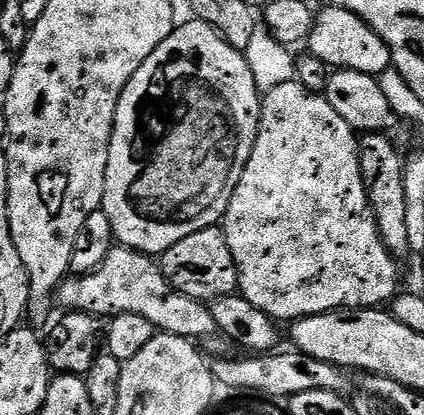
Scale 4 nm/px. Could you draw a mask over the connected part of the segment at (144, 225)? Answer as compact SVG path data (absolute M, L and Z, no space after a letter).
M201 21L193 22L183 27L182 24L175 26L173 33L159 45L156 53L152 53L152 57L148 57L148 61L136 69L116 105L112 141L108 149L108 169L104 177L104 197L100 210L106 214L108 221L112 221L112 233L121 246L143 251L151 257L161 257L168 249L172 249L172 245L176 245L176 241L184 241L184 237L200 233L200 229L221 224L226 216L228 201L232 201L232 193L236 193L236 185L240 185L240 173L244 173L244 165L248 165L248 157L252 157L258 136L258 116L262 114L260 92L256 89L256 81L252 81L252 69L248 69L245 54L232 49L232 45L228 45L228 41L224 41L213 27Z

